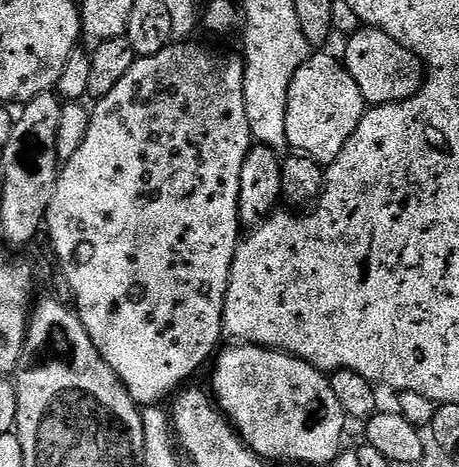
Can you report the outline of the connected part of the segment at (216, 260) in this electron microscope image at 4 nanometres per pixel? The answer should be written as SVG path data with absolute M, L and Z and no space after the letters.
M186 41L175 42L152 57L135 58L132 69L124 73L124 78L115 85L112 93L108 93L93 104L88 133L80 144L80 150L61 164L55 193L44 224L45 230L47 232L50 230L50 243L54 246L54 255L62 266L62 275L66 278L71 293L74 294L73 306L84 329L88 329L88 337L92 345L96 345L102 360L114 370L116 377L128 389L135 403L143 408L161 404L164 401L161 399L169 400L179 388L189 384L193 380L190 378L206 362L207 364L211 362L212 356L219 350L218 342L223 342L224 301L228 293L232 261L238 252L240 242L240 234L238 235L240 169L244 169L244 157L248 157L252 146L248 129L248 113L244 109L246 64L243 56L221 55L220 52L209 51L198 43L182 42Z

